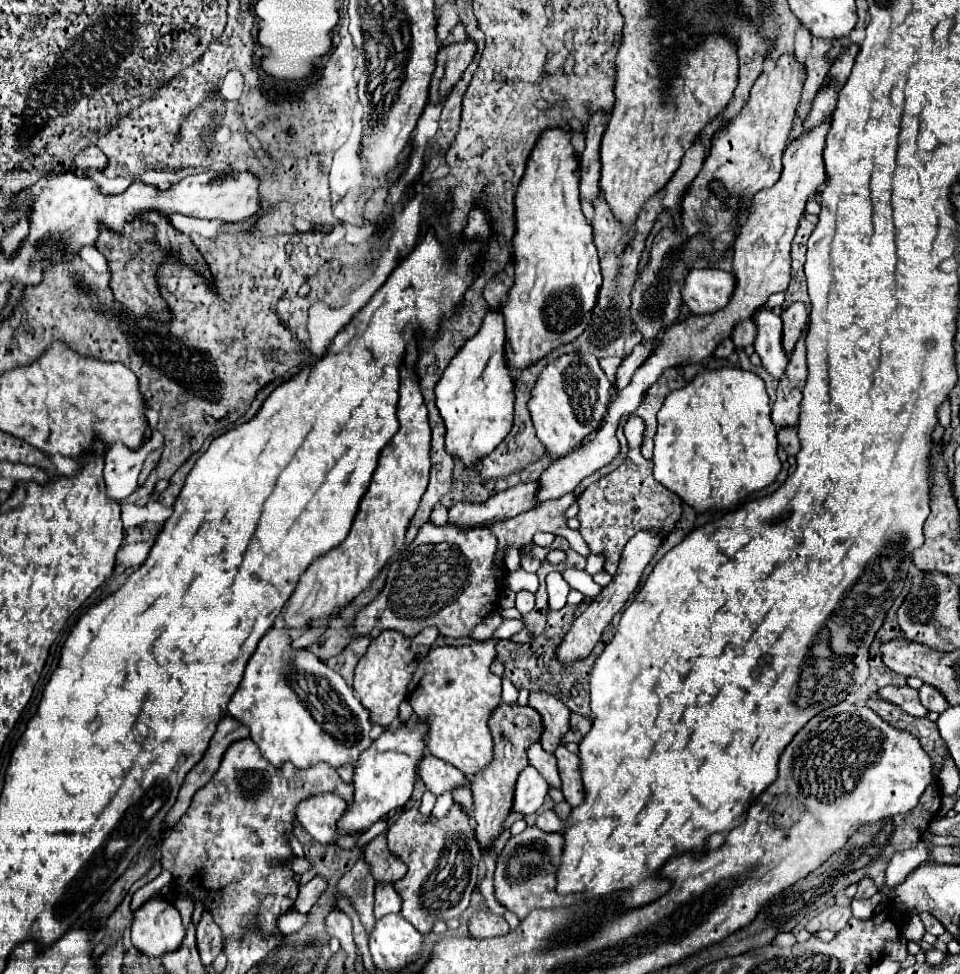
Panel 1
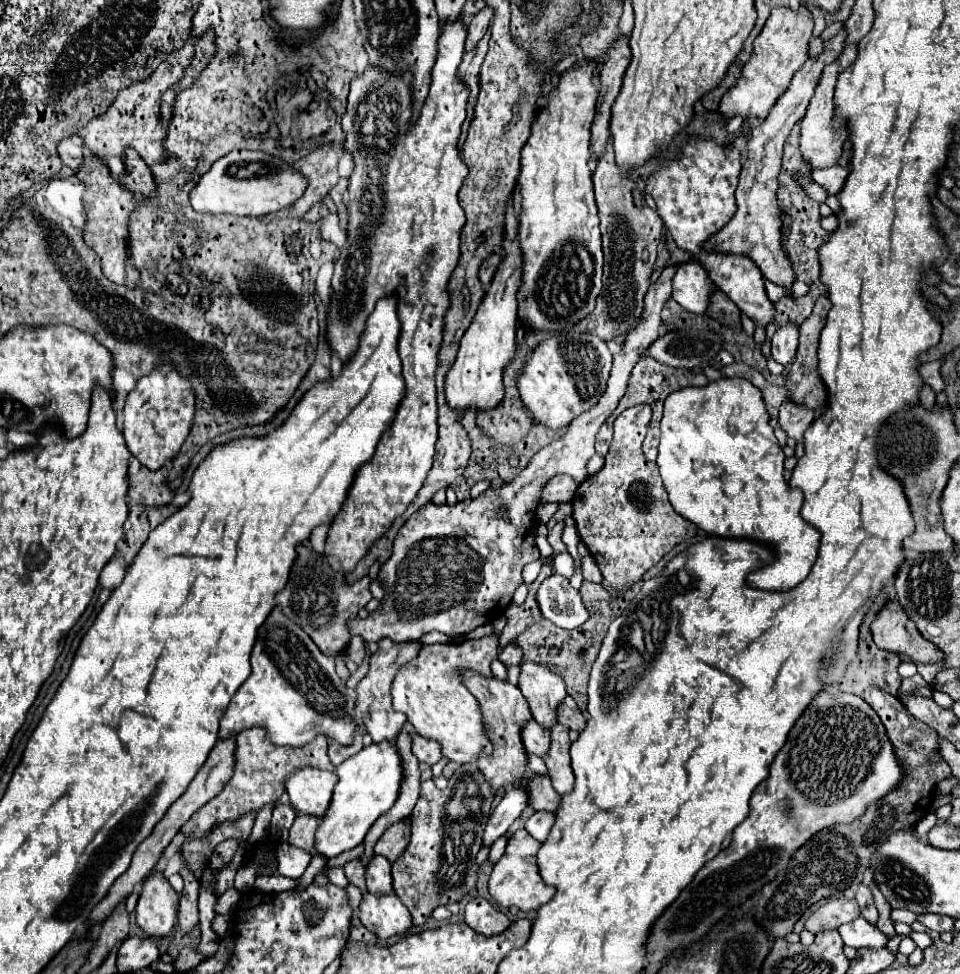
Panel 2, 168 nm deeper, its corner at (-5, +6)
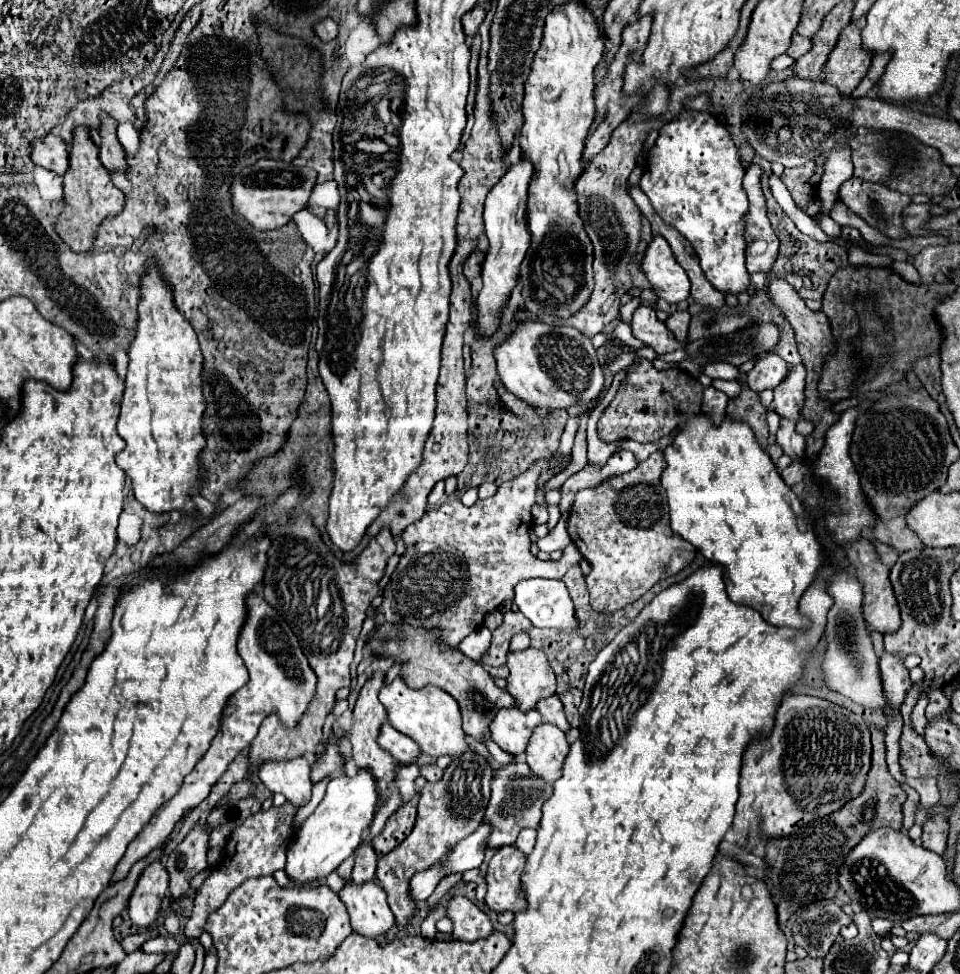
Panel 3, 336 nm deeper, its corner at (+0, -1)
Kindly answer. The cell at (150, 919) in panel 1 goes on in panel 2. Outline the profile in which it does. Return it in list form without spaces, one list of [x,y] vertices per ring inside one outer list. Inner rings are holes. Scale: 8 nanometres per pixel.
[[[151,872],[143,882],[143,890],[137,900],[137,924],[149,936],[165,936],[175,926],[177,908],[179,894],[161,872]]]

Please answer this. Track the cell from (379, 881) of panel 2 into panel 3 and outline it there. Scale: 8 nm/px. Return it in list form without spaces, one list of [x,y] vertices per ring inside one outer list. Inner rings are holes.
[[[362,843],[356,855],[356,863],[354,863],[354,871],[352,871],[352,879],[362,885],[368,881],[376,881],[376,865],[378,865],[378,855],[372,849],[372,845]]]

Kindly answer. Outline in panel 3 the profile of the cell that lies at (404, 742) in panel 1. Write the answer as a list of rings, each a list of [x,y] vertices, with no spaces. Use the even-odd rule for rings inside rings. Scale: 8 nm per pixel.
[[[368,767],[358,769],[354,775],[340,775],[328,783],[326,795],[316,811],[306,819],[306,823],[296,833],[292,845],[288,847],[286,873],[296,883],[306,883],[310,879],[324,879],[330,875],[344,859],[348,859],[362,843],[362,833],[370,827],[378,809],[378,781]]]

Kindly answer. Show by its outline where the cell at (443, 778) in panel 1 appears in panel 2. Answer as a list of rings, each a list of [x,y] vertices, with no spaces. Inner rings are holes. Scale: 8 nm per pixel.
[[[411,732],[411,750],[413,754],[419,758],[419,762],[427,762],[427,764],[437,764],[443,754],[441,754],[441,744],[437,744],[435,740],[429,740],[425,736],[419,736],[417,732]]]

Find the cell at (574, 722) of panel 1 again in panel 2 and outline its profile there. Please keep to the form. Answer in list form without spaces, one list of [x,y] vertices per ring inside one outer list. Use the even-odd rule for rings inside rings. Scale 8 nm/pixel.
[[[565,696],[565,700],[557,706],[557,722],[565,724],[565,726],[569,726],[571,730],[577,730],[577,732],[581,732],[585,728],[585,718],[577,710],[571,696]]]

